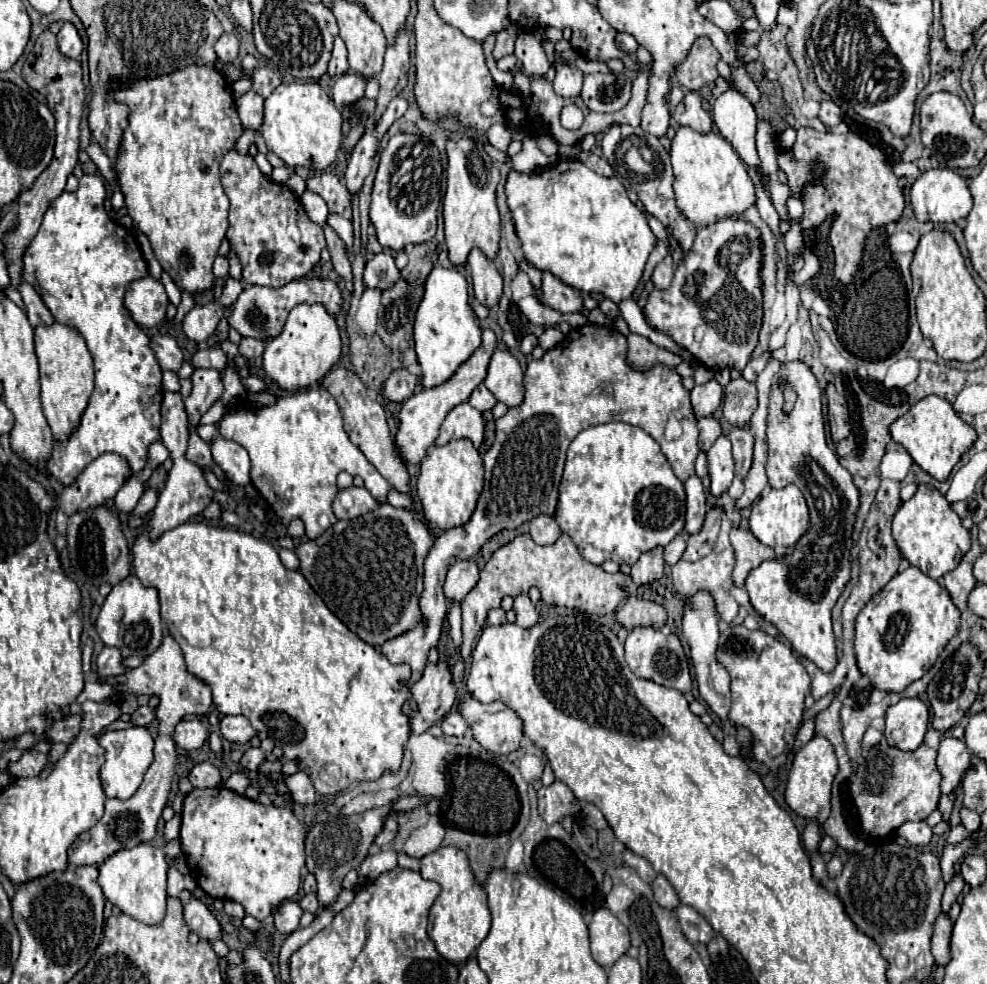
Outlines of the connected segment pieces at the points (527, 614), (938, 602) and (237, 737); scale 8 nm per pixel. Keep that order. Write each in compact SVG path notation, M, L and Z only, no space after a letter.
M521 593L515 597L515 603L513 603L513 609L517 613L517 625L521 627L529 627L529 625L535 625L539 615L535 611L535 605L531 603L529 595L527 593Z
M909 567L897 573L857 615L855 621L855 659L861 675L869 677L875 689L901 693L907 685L921 679L937 661L947 641L957 633L959 613L949 593L941 585Z
M225 715L221 719L221 735L231 743L245 745L255 735L255 729L243 715Z

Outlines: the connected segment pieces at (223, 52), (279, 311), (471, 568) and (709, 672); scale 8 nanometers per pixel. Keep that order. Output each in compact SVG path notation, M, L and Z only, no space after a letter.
M223 33L219 37L219 41L215 43L215 51L217 51L217 57L221 61L231 63L239 53L239 39L233 33Z
M311 277L295 279L289 285L279 287L279 289L249 285L247 289L241 291L239 299L233 303L229 325L237 329L243 337L271 341L273 337L277 337L277 333L281 333L289 311L299 303L321 303L331 315L335 315L341 309L341 291L333 281L321 281L321 279L311 279Z
M461 559L457 561L449 573L447 573L447 579L445 579L445 585L443 585L443 591L445 591L445 597L447 599L465 599L465 595L477 585L479 581L479 567L473 559Z
M697 593L691 597L691 605L685 607L683 615L683 635L689 641L691 649L691 659L693 659L693 669L695 669L695 679L699 685L699 693L703 701L709 705L709 709L723 721L729 723L727 717L727 707L731 705L731 695L729 695L729 673L727 669L717 661L715 651L717 651L717 641L719 641L719 617L713 607L713 599L709 593Z

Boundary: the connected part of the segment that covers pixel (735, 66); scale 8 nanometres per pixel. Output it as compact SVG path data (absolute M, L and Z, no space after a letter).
M737 59L735 63L731 63L731 71L733 71L733 79L735 79L737 89L739 89L752 104L759 101L760 92L751 77L747 75L745 65L743 65L739 59Z

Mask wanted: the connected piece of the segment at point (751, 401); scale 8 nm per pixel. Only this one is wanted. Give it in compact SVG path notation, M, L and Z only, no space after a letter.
M739 377L725 387L723 417L731 425L747 425L753 411L757 409L757 387L755 383Z

